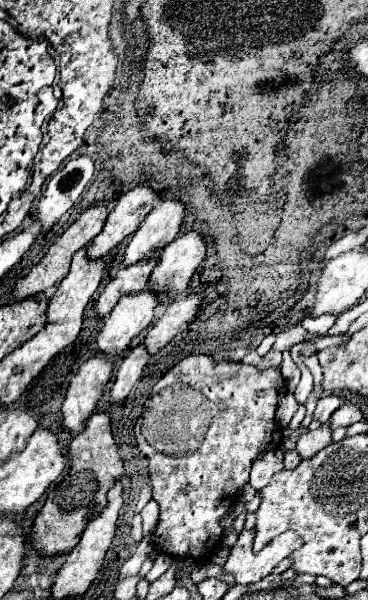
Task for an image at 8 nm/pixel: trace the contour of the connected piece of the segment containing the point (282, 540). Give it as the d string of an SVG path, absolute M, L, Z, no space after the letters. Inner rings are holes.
M242 530L236 544L230 548L224 574L232 576L234 584L254 584L266 578L278 562L282 562L294 548L302 544L302 538L296 532L284 532L258 554L254 554L252 536L254 530Z

